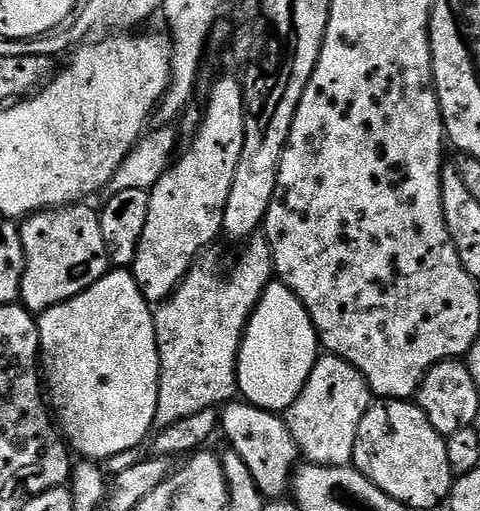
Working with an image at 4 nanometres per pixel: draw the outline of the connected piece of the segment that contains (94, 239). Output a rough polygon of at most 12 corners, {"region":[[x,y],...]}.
{"region":[[40,210],[21,222],[19,297],[32,312],[109,273],[99,210]]}

